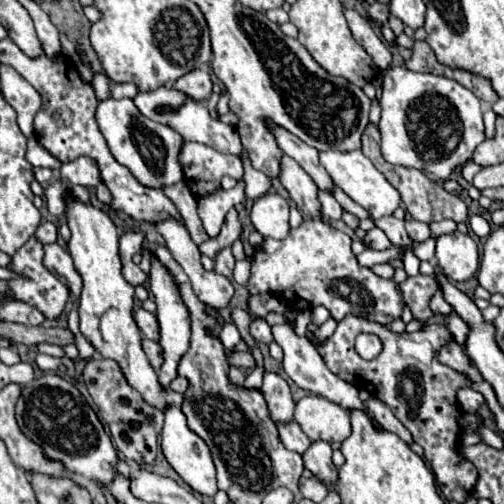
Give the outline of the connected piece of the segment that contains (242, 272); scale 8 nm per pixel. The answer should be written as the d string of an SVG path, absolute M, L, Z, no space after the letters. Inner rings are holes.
M243 258L243 260L237 260L235 262L235 272L233 272L233 278L237 284L245 284L245 280L249 280L249 260Z

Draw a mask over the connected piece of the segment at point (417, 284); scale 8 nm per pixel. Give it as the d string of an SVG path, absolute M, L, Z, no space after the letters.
M409 276L399 284L399 290L405 304L413 312L413 318L429 320L433 316L429 308L429 300L437 290L437 282L433 280L433 276Z

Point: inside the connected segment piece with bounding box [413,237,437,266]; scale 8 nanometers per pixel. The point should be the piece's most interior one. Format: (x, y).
(426, 251)

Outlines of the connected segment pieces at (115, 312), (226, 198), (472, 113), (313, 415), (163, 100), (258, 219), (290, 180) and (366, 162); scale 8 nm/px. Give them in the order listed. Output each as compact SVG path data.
M69 202L67 206L67 222L69 222L69 228L71 228L71 240L69 240L69 252L73 256L73 262L75 262L75 270L79 272L79 276L83 278L83 290L81 290L81 296L79 296L79 318L81 318L81 334L93 344L93 348L99 352L101 358L111 358L115 360L121 368L123 368L123 374L129 382L129 386L133 386L147 404L155 406L157 410L165 412L169 404L173 406L181 406L183 403L183 394L173 392L165 386L159 384L159 378L157 378L157 372L153 370L153 366L149 364L143 348L141 348L141 330L137 328L137 324L133 318L133 298L134 287L123 278L121 274L121 258L119 258L119 248L117 248L117 228L115 224L111 222L111 218L93 208L93 206L87 206L83 202Z
M239 180L231 190L217 190L215 194L199 200L199 218L209 238L219 234L219 228L225 220L225 212L245 200L245 180Z
M387 68L383 72L383 94L381 94L381 152L383 158L391 164L399 164L405 168L417 168L431 176L433 180L447 180L457 166L467 162L475 148L485 140L483 130L483 112L479 98L461 86L455 80L435 74L417 74L409 68Z
M305 396L295 406L295 420L311 440L343 442L351 434L349 412L323 396Z
M157 88L153 92L139 92L135 98L135 104L139 108L141 114L145 114L147 118L159 122L159 124L165 124L169 128L173 128L175 132L181 134L183 140L189 140L189 142L201 142L201 144L207 144L219 152L229 152L229 154L241 154L243 146L241 146L241 140L239 140L239 134L235 134L235 128L229 126L229 124L223 124L215 118L211 118L205 102L199 102L199 100L193 100L189 98L187 94L175 90L175 88Z
M275 192L257 198L251 208L251 222L263 236L281 240L289 234L289 204Z
M281 156L281 184L289 192L291 200L297 204L297 208L303 214L309 216L319 216L321 214L321 204L317 200L317 186L311 180L311 176L289 156Z
M327 150L327 152L319 152L319 162L325 166L325 170L329 172L329 176L333 178L333 182L357 204L361 204L365 210L371 212L373 218L381 218L381 216L389 216L395 212L397 206L401 206L401 196L399 192L385 180L385 176L373 166L373 162L361 152L361 150Z

